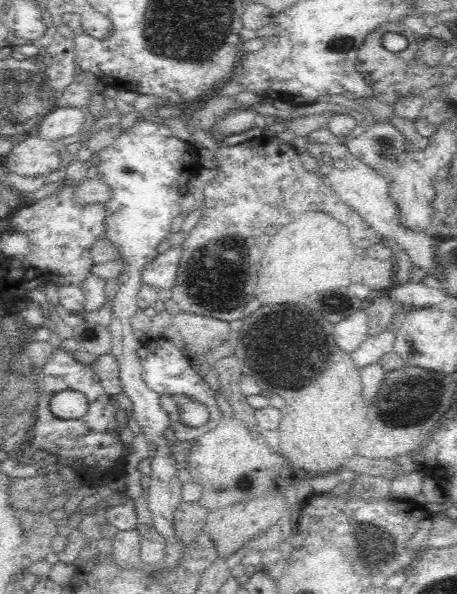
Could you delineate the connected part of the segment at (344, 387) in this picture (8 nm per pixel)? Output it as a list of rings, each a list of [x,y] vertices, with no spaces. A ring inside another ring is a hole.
[[[336,342],[330,344],[328,352],[330,356],[324,370],[300,390],[272,388],[272,394],[280,395],[286,401],[277,429],[278,452],[288,466],[308,472],[310,476],[342,469],[344,461],[357,454],[357,447],[369,436],[372,427],[366,402],[362,399],[361,370],[354,365],[351,353],[340,350]]]

